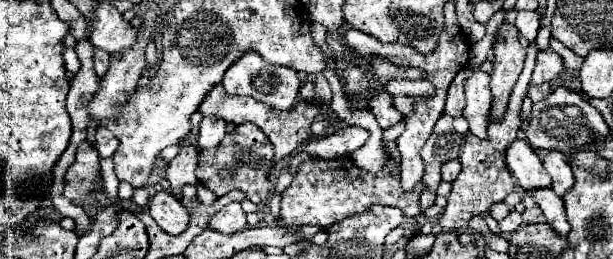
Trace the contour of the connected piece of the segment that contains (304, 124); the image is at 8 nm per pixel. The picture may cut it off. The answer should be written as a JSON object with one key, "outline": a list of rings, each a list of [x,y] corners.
{"outline":[[[219,84],[219,86],[213,86],[211,92],[207,92],[207,98],[203,98],[203,102],[199,104],[197,112],[203,114],[203,116],[221,118],[227,124],[235,124],[235,126],[245,124],[245,122],[251,122],[251,124],[259,126],[267,134],[267,138],[271,140],[271,144],[275,146],[275,158],[273,158],[273,162],[279,164],[285,158],[289,158],[291,154],[295,154],[299,148],[303,148],[307,142],[313,140],[311,122],[315,120],[317,114],[323,114],[325,110],[321,108],[321,104],[317,100],[301,100],[293,108],[279,112],[279,110],[273,110],[273,108],[257,102],[251,96],[227,96],[227,92],[223,90],[223,86]]]}

